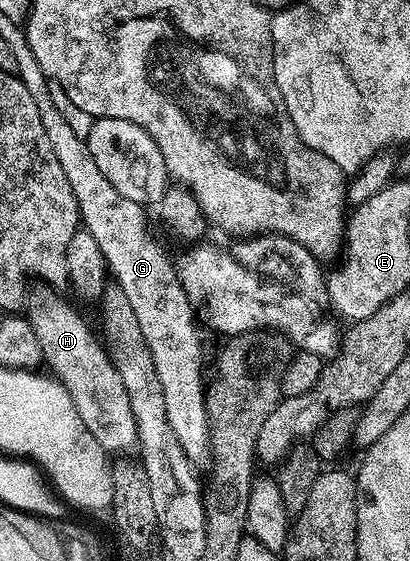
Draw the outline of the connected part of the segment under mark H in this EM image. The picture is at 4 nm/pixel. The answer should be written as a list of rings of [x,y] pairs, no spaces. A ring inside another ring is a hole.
[[[46,286],[40,287],[31,298],[29,295],[28,308],[29,304],[28,321],[42,349],[43,363],[50,365],[49,373],[68,392],[88,432],[110,452],[131,444],[135,429],[128,392],[99,335],[94,335],[93,328],[56,291]]]

